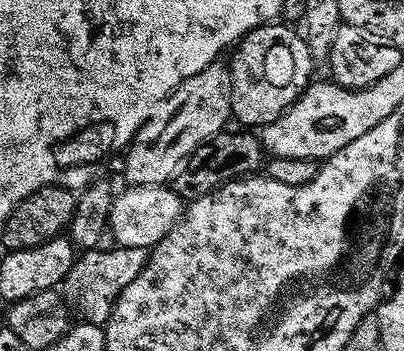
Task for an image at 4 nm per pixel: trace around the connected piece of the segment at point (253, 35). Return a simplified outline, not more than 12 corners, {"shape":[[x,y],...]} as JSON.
{"shape":[[270,22],[232,53],[233,114],[274,124],[314,79],[296,27]]}

